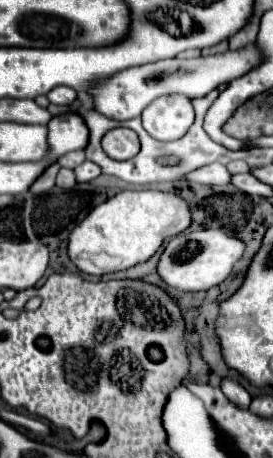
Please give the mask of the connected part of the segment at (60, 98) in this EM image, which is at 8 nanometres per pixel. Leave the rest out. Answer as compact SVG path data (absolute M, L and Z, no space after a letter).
M57 86L57 88L53 88L53 90L47 94L47 98L49 98L49 102L51 102L51 104L63 104L63 106L67 106L67 104L75 102L77 94L75 94L75 90L73 90L73 88Z

